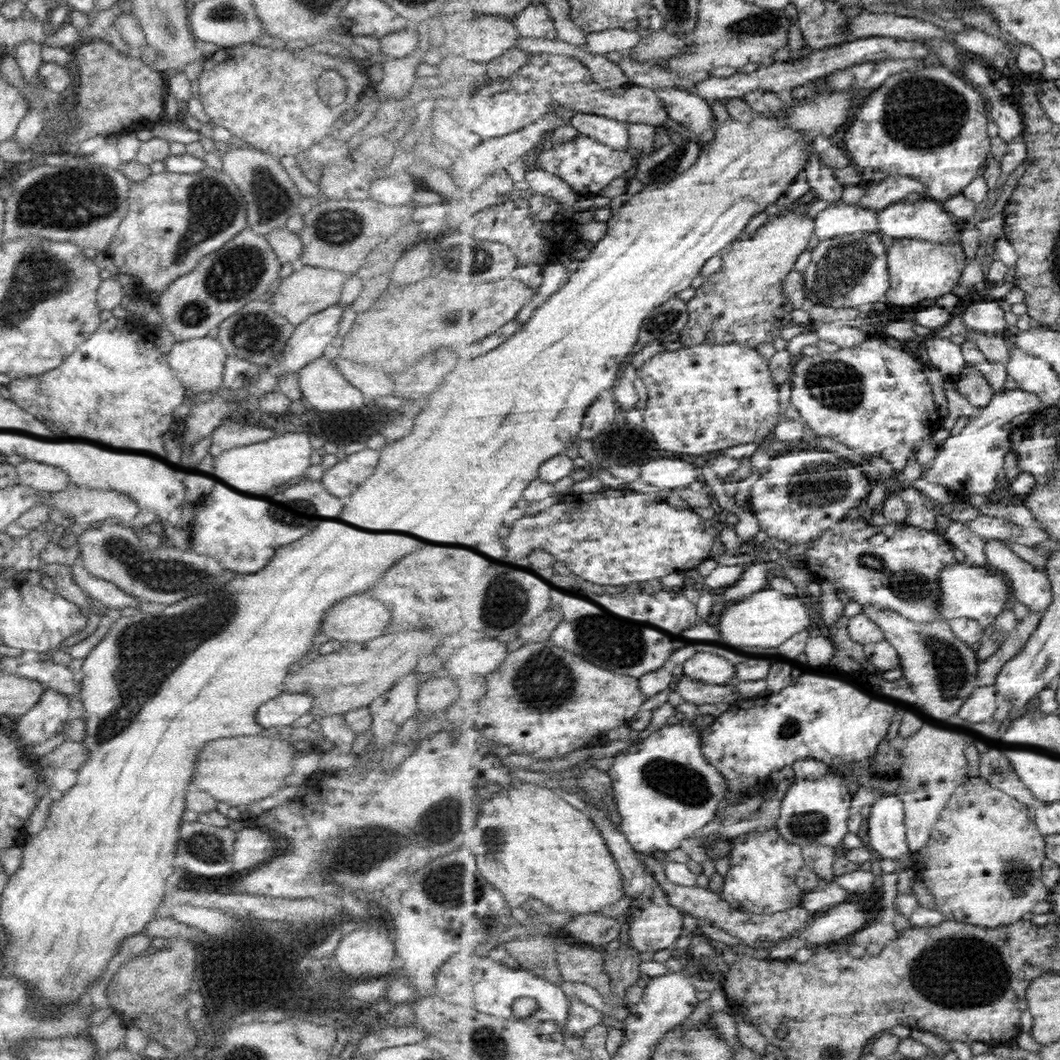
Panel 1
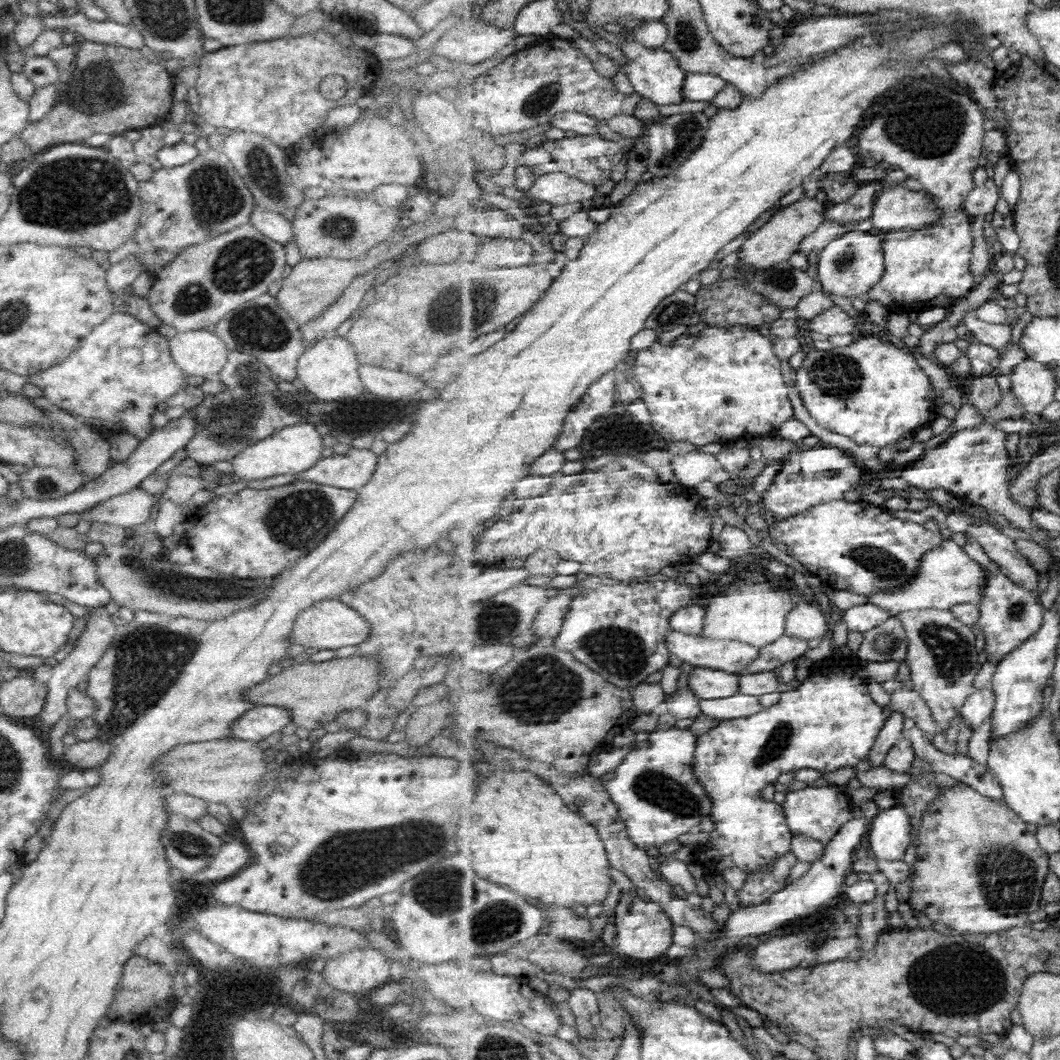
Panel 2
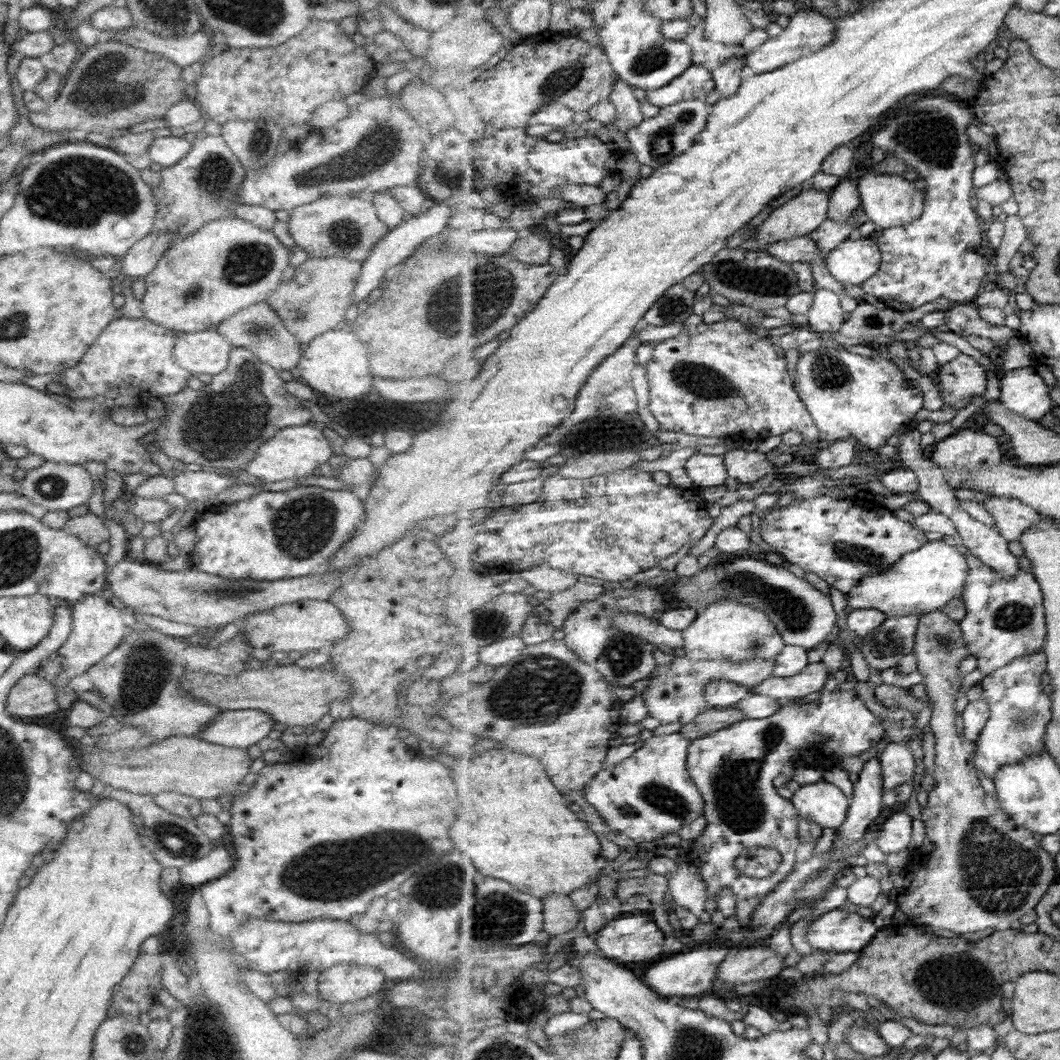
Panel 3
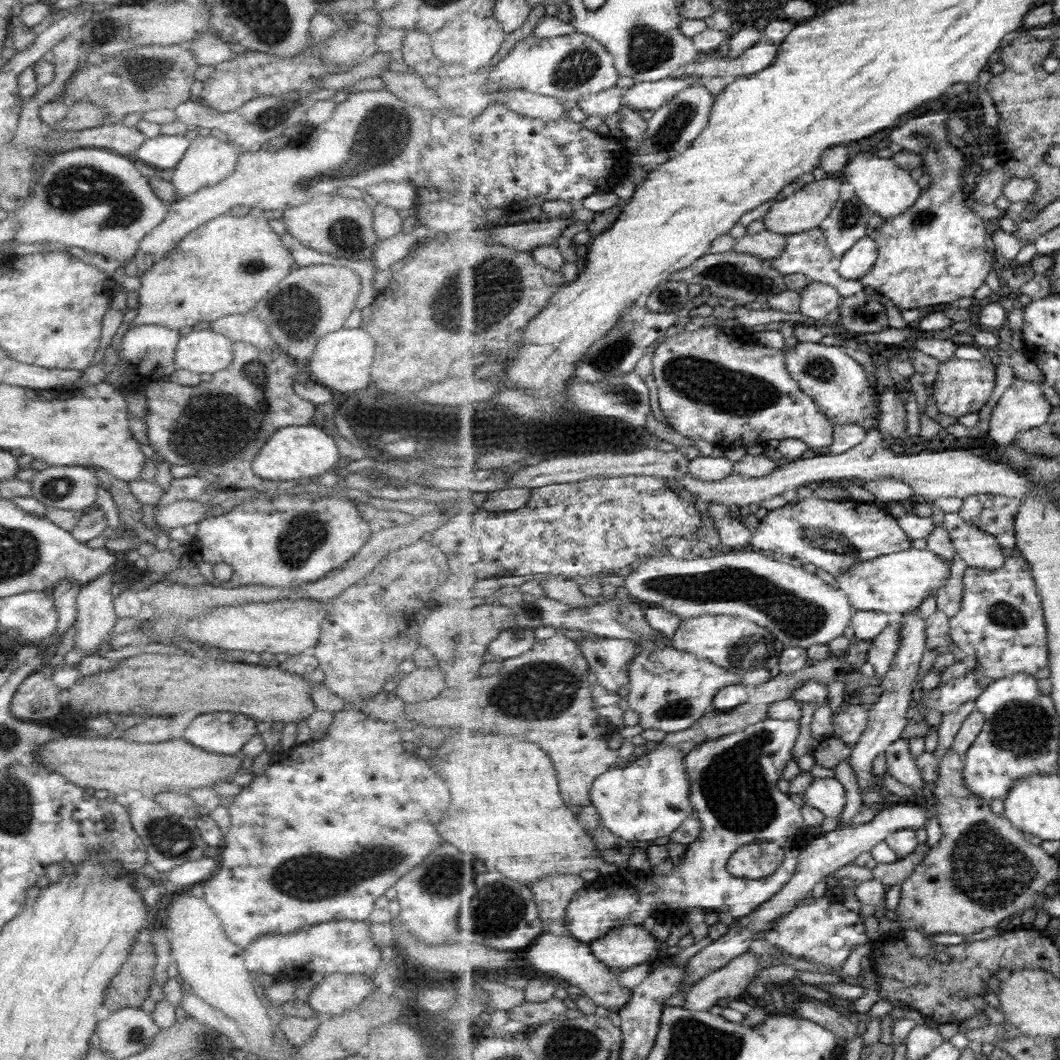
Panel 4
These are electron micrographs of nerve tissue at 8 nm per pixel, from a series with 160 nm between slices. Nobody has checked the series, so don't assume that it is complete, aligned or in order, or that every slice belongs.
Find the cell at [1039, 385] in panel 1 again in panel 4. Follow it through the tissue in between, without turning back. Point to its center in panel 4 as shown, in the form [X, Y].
[1023, 406]

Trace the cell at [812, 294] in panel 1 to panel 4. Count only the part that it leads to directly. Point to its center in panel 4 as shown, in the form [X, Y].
[855, 265]

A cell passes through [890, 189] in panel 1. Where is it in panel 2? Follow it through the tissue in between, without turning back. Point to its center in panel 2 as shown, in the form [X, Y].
[861, 208]

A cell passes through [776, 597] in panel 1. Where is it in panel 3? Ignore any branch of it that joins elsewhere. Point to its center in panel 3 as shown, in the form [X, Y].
[726, 631]

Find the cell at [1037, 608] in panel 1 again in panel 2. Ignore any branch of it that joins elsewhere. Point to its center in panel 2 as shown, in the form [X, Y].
[996, 543]

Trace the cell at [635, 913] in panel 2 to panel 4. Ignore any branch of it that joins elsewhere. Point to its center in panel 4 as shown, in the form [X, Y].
[631, 945]

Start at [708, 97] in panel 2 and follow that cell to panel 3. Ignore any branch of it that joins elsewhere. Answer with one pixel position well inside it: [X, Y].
[698, 82]

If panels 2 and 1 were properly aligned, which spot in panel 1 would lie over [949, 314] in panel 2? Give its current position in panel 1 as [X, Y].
[948, 317]

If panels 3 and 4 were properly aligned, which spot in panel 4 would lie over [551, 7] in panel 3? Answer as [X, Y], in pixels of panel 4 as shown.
[551, 7]

